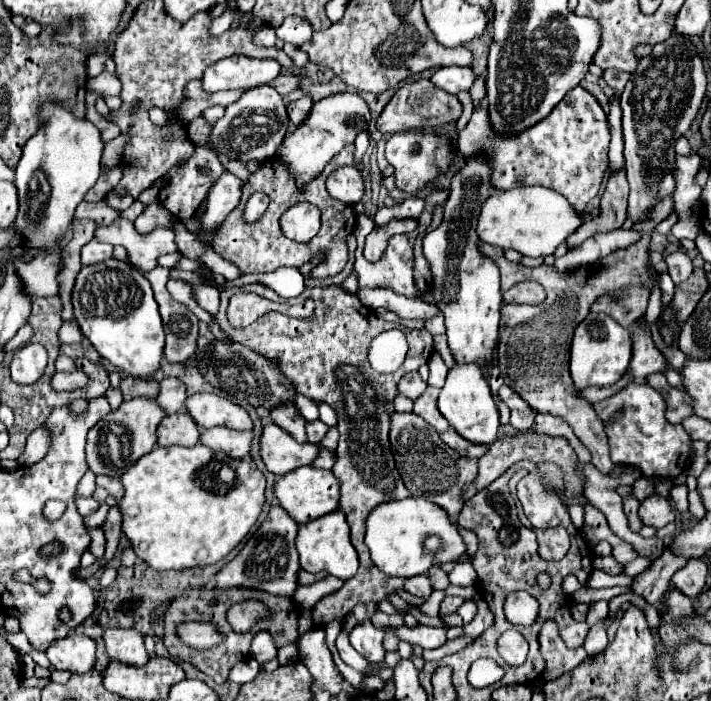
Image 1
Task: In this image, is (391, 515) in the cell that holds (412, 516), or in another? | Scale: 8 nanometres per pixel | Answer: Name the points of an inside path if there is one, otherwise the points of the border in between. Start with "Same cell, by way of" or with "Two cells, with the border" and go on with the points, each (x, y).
Same cell, by way of (402, 515)

